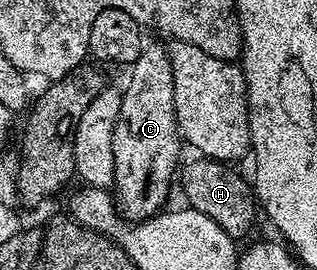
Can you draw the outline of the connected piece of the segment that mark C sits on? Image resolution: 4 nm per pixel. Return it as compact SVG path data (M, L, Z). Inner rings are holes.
M164 44L149 45L142 48L128 70L129 82L123 85L121 94L121 110L113 136L113 158L115 159L115 175L112 188L118 211L129 222L146 221L166 208L165 200L169 197L169 188L174 188L175 178L179 173L177 156L183 150L181 133L177 129L175 115L175 75L171 75L171 59L169 50Z

